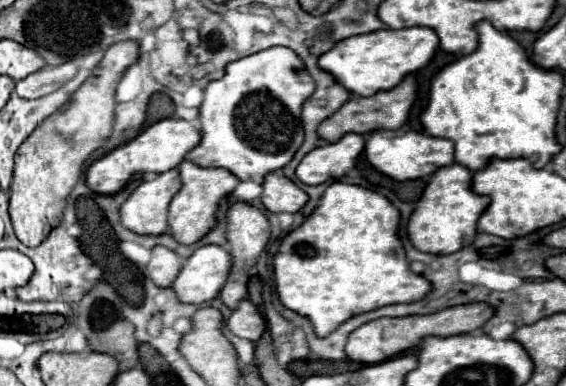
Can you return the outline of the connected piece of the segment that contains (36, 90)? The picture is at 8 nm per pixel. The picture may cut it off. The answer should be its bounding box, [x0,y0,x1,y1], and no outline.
[16,63,78,99]

